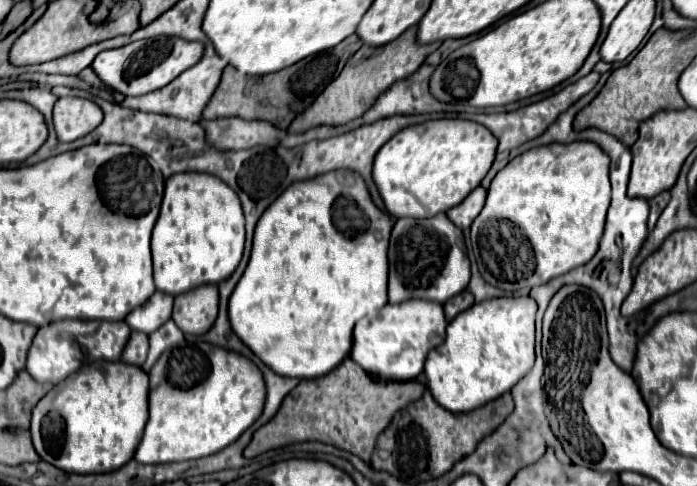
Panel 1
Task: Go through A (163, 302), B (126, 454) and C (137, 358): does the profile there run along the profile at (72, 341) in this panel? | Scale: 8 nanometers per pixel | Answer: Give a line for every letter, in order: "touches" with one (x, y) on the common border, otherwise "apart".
A: touches (127, 325)
B: touches (85, 363)
C: touches (125, 345)

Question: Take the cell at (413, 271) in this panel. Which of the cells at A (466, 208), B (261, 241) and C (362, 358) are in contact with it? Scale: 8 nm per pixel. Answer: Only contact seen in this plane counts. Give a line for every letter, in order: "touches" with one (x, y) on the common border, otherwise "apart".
A: touches (452, 222)
B: touches (388, 260)
C: touches (415, 298)

